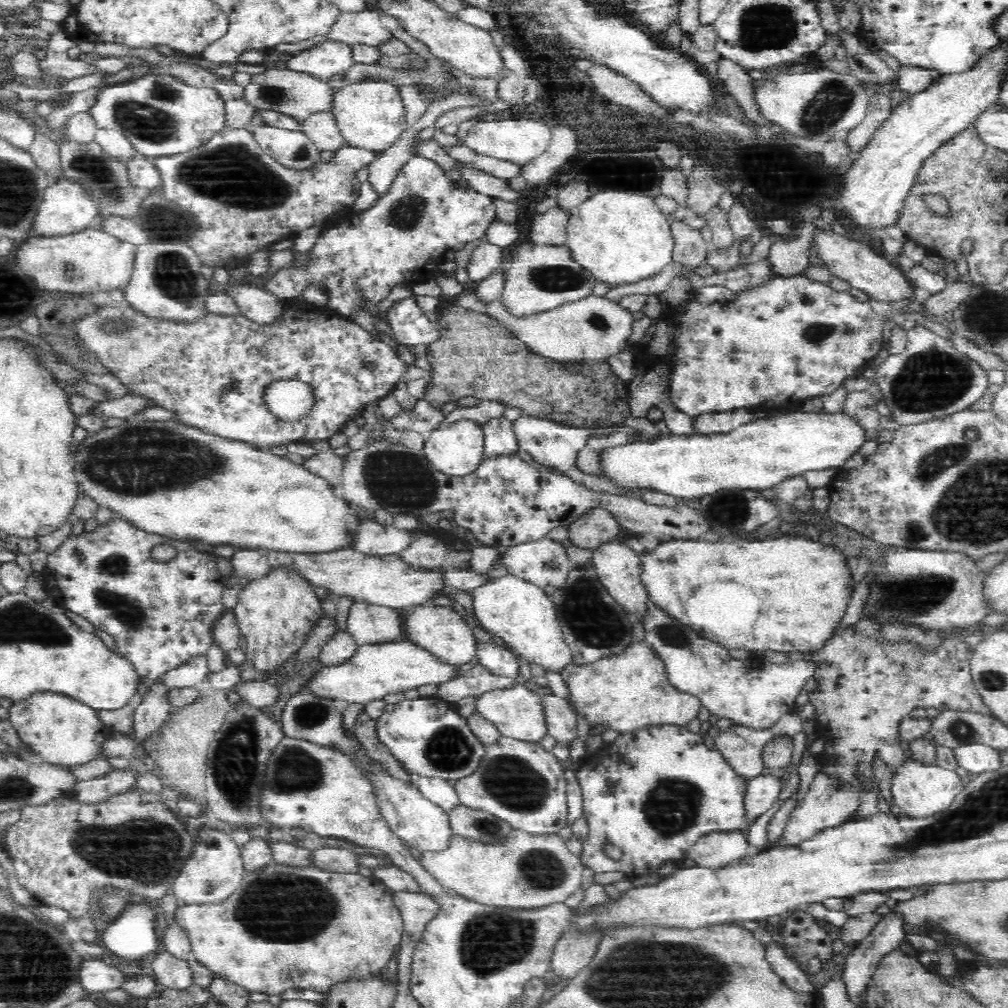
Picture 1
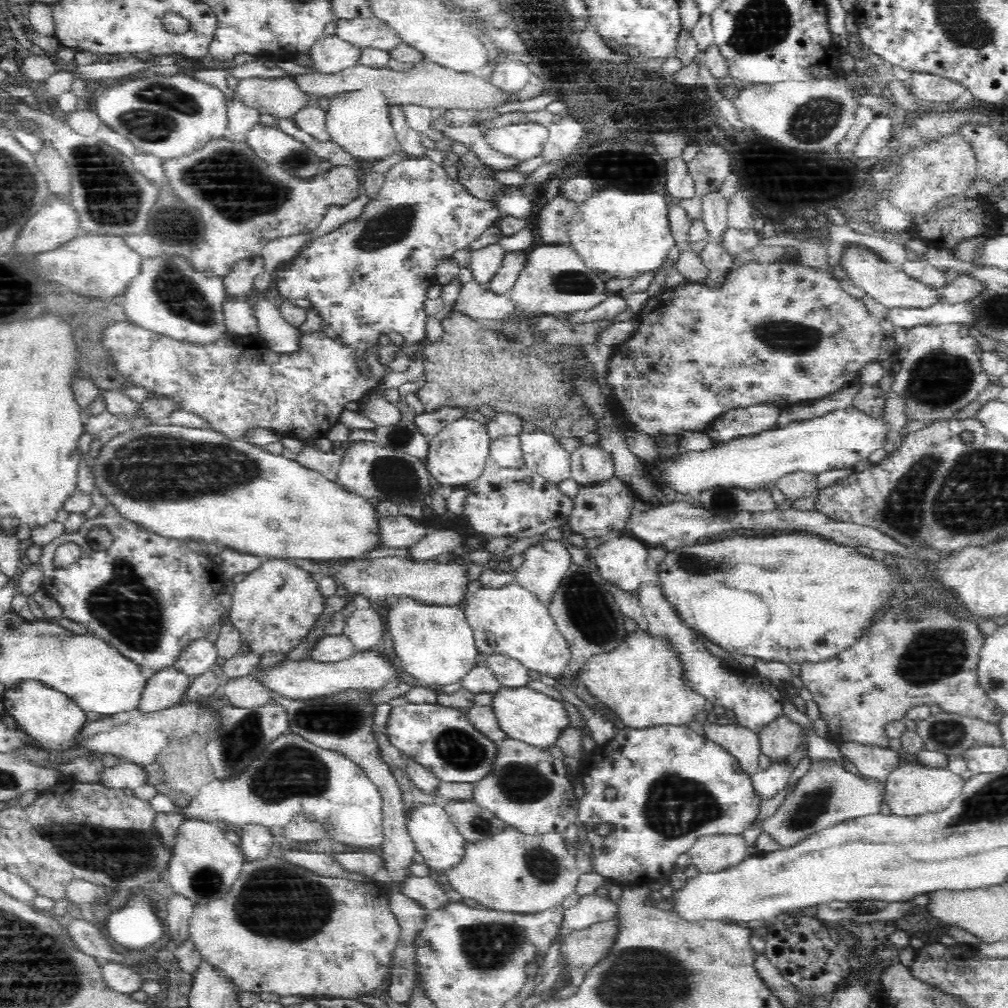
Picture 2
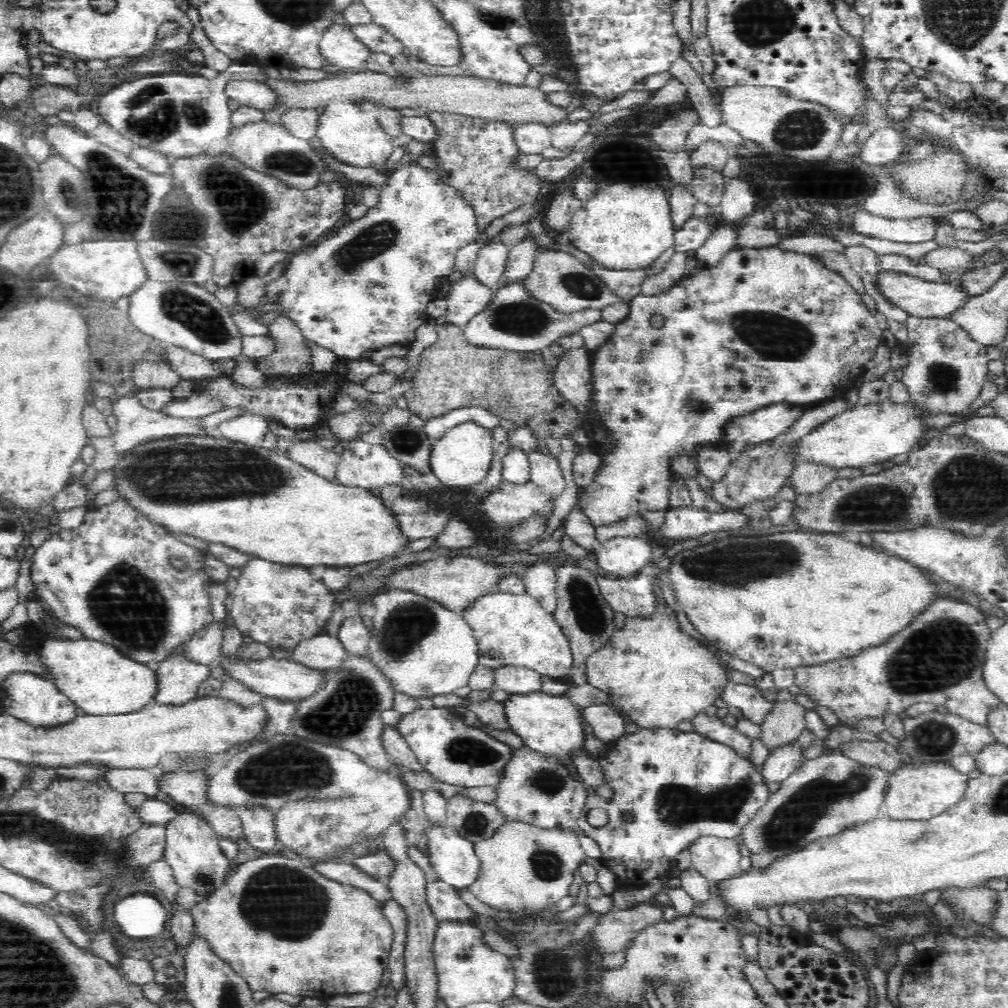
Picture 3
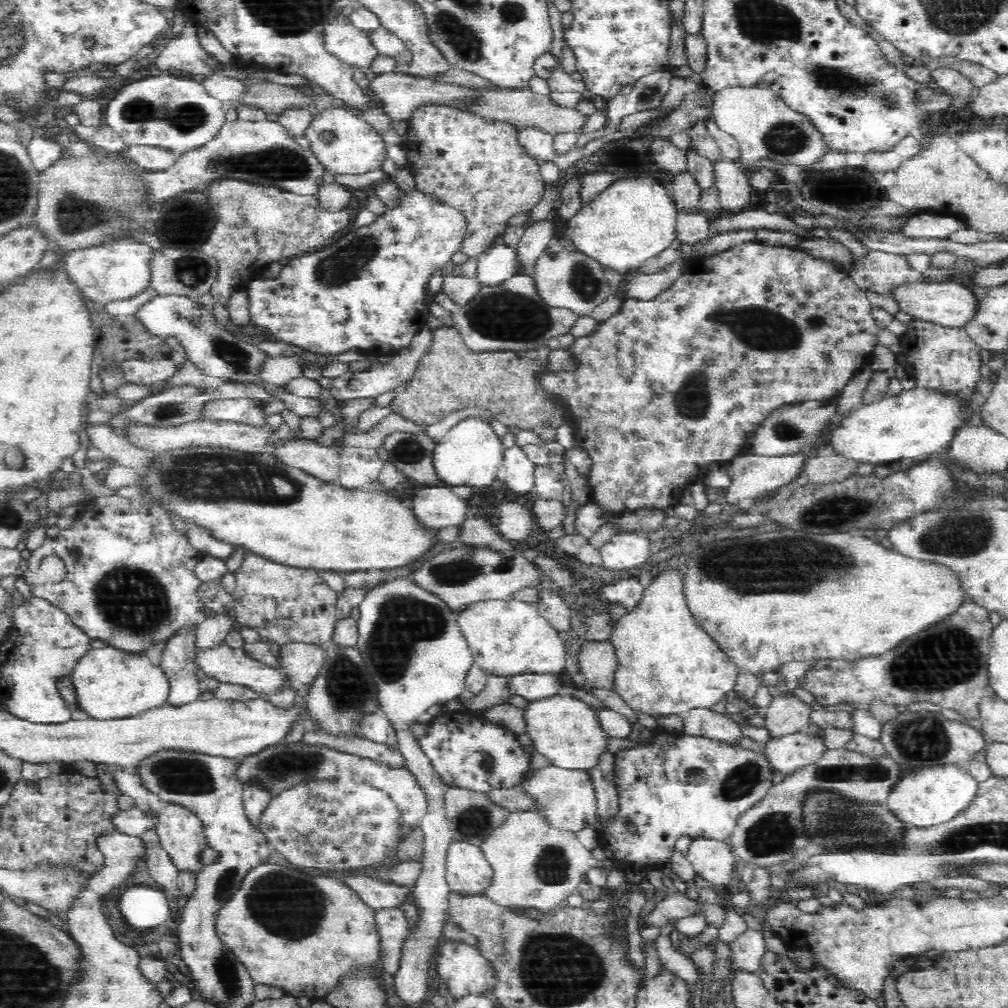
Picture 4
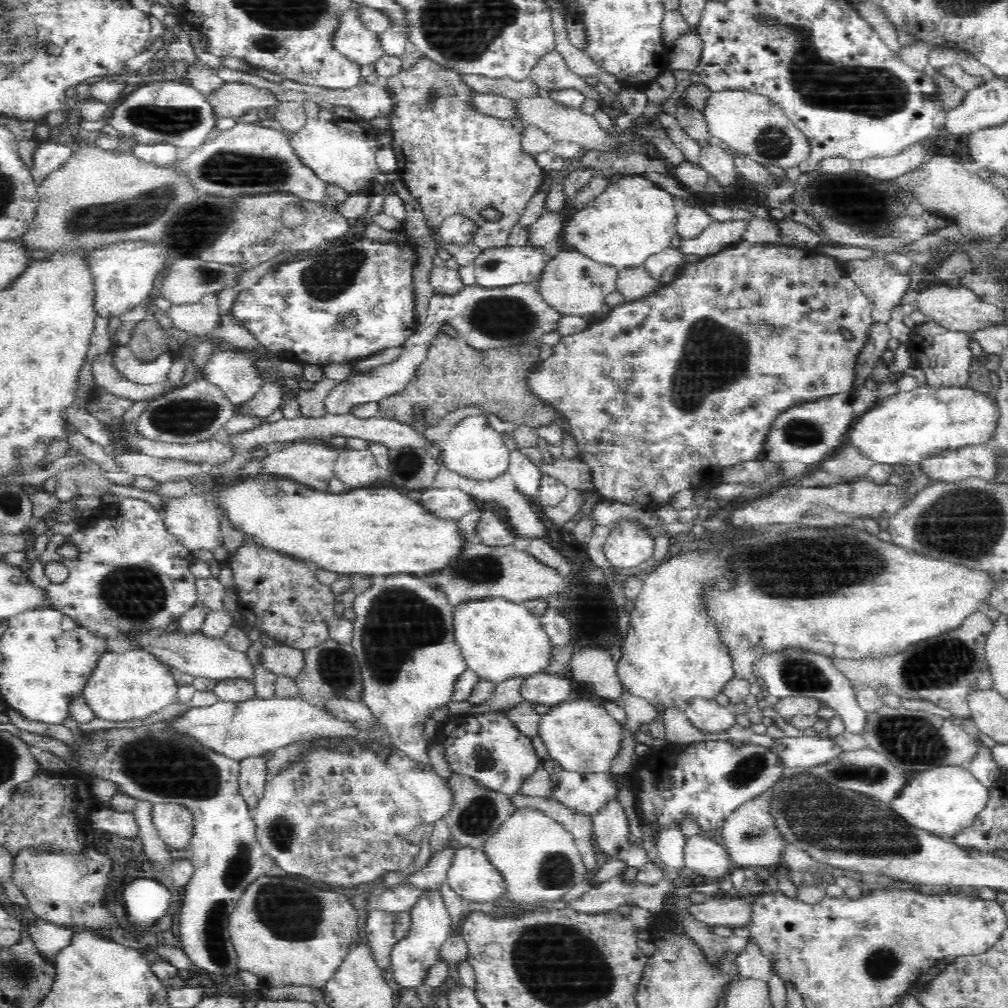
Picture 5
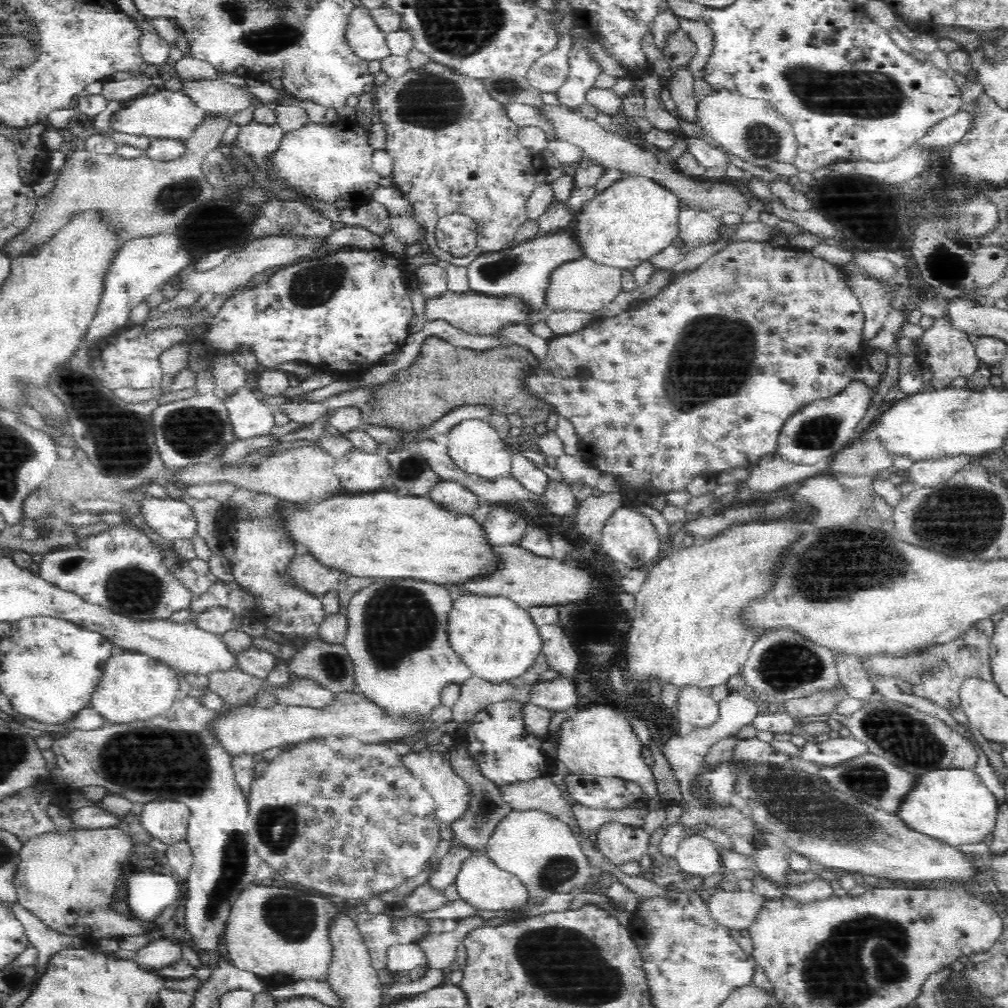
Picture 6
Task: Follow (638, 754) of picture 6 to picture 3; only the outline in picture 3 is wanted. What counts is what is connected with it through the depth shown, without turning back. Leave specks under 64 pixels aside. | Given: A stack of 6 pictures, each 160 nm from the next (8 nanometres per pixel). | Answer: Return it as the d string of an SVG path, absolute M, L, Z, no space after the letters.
M542 691L532 695L511 695L504 703L511 730L523 739L526 746L543 755L554 754L558 762L568 768L568 771L578 782L582 782L574 760L578 755L587 754L585 707L576 704L568 696L554 696Z

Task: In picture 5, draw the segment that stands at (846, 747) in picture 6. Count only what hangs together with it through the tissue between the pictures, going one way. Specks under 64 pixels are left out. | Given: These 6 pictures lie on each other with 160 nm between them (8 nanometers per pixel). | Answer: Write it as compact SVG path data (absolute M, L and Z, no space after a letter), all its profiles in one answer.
M810 732L801 737L785 736L778 739L772 749L781 756L786 767L797 766L803 769L830 762L844 752L831 738L820 738Z

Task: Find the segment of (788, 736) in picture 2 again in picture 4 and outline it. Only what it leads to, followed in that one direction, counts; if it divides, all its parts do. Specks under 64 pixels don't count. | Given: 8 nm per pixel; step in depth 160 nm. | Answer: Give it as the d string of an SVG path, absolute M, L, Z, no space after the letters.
M794 693L787 696L774 697L766 708L766 714L760 721L772 737L785 732L793 732L796 728L805 730L805 720L812 711L812 706L798 699Z

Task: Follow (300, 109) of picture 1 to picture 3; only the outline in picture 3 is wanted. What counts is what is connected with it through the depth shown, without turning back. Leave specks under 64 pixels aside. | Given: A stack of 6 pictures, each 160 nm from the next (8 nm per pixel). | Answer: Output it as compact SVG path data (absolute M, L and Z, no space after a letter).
M232 80L223 85L222 91L228 100L235 100L238 105L254 106L263 111L275 108L276 94L265 83Z

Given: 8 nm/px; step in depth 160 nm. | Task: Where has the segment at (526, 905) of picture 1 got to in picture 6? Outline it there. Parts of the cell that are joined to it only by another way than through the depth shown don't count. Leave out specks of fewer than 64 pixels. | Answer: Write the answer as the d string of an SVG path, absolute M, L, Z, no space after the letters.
M535 809L511 811L500 821L483 853L518 878L529 888L532 898L550 898L552 894L574 893L585 889L592 878L592 867L582 853L572 830L554 815Z

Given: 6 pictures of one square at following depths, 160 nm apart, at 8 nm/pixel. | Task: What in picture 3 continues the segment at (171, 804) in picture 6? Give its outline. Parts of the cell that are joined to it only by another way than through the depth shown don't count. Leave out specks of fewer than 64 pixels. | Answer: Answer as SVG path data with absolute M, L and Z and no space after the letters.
M180 810L174 814L174 818L165 826L164 859L173 868L174 876L180 886L190 886L196 892L199 899L205 899L215 890L218 890L225 882L224 872L229 860L219 848L219 838L215 836L212 828L198 815L190 814L187 810Z

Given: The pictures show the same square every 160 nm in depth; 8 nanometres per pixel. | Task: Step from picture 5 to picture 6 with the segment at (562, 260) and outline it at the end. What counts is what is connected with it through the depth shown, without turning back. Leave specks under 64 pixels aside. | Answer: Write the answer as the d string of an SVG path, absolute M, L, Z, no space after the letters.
M588 257L565 264L553 272L552 278L553 283L550 284L548 303L550 312L574 309L594 314L600 312L602 308L606 308L610 302L614 302L616 296L622 292L622 269L600 264Z

